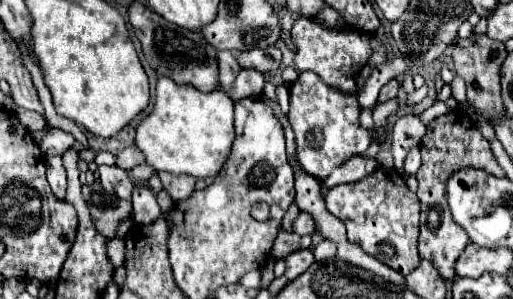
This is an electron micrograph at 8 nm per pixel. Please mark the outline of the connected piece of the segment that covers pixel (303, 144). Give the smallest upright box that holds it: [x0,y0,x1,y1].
[288,72,372,180]

